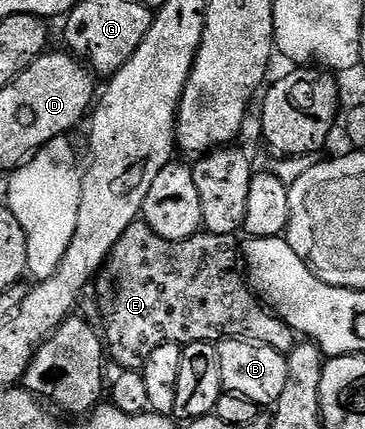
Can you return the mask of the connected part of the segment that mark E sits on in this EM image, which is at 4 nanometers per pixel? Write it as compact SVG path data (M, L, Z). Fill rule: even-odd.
M138 222L127 226L127 234L123 234L123 238L119 238L119 242L115 242L115 246L111 250L108 259L105 261L104 267L101 268L99 275L95 280L95 289L99 295L105 299L105 332L103 328L103 347L107 353L108 359L113 360L121 370L140 370L144 368L147 358L151 358L152 352L163 346L164 344L187 345L191 342L216 342L219 340L254 340L256 344L266 344L275 350L288 354L293 349L295 343L295 333L292 328L287 327L285 321L280 316L269 311L260 300L257 299L252 287L247 283L246 277L243 275L242 269L239 267L239 240L236 235L224 236L223 234L215 234L214 232L206 232L204 230L196 232L191 238L180 240L179 242L171 242L167 238L159 238L159 234L155 234L155 230L151 230L151 226L147 226L143 222Z

